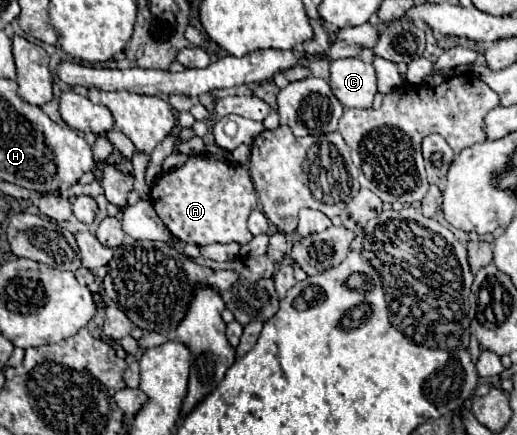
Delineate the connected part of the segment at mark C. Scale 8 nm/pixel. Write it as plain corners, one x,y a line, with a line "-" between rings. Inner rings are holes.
360,59
330,61
330,87
344,107
372,107
376,93
374,67

